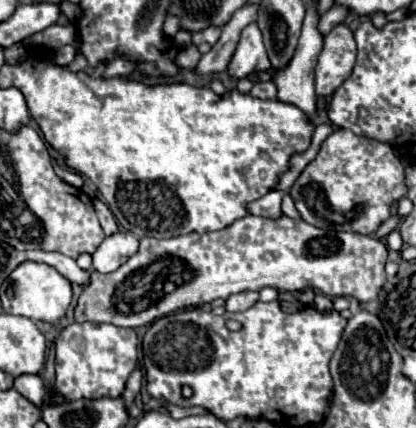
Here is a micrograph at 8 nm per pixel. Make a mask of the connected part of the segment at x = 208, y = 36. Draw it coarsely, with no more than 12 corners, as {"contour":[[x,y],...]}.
{"contour":[[220,28],[198,32],[192,42],[216,44]]}

